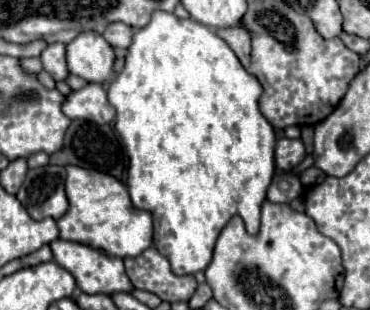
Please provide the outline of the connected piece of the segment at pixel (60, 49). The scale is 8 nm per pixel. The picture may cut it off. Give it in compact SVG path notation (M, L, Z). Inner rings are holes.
M51 43L41 55L43 69L55 79L55 81L65 81L69 71L65 63L65 45L63 43Z

